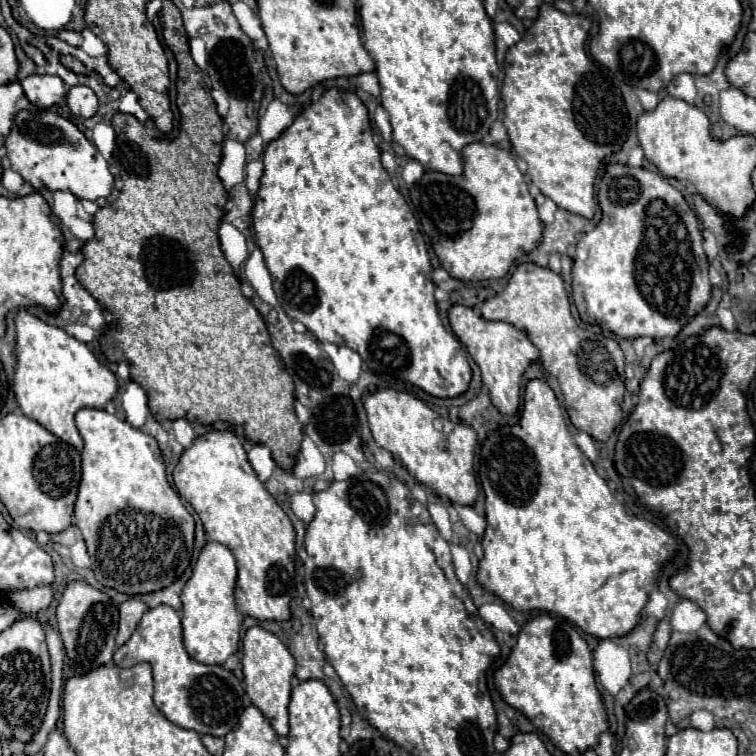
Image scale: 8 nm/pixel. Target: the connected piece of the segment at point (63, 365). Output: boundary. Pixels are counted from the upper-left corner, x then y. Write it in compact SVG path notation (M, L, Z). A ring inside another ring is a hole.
M24 309L16 315L16 333L18 365L14 375L14 393L18 407L26 417L34 419L62 441L82 449L84 441L76 429L74 415L84 407L106 409L118 393L116 375L96 359L88 345L70 337L60 327L46 325Z

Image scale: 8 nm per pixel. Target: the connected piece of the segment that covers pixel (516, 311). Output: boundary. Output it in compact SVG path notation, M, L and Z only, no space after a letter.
M534 263L518 265L506 289L484 301L480 313L488 321L506 321L526 333L538 347L548 377L556 377L563 395L558 398L568 411L572 425L586 431L592 439L606 443L622 423L624 397L624 353L612 339L596 337L582 331L570 313L570 301L564 281L558 273Z

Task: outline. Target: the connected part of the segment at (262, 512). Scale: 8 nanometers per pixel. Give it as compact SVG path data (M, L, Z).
M212 431L198 437L194 445L182 453L180 463L174 469L174 485L182 495L182 499L186 499L200 515L208 539L226 545L234 553L238 561L238 581L236 581L238 611L258 621L270 621L270 619L290 621L292 617L290 603L296 595L296 581L294 581L296 531L288 515L282 511L276 499L266 491L264 483L258 479L256 471L248 463L240 439L230 431Z

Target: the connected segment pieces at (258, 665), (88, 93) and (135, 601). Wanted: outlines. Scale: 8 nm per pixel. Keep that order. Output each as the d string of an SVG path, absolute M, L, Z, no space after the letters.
M262 627L248 629L242 643L244 643L242 663L244 663L246 693L250 701L264 713L268 723L274 727L276 735L286 737L288 735L288 703L290 703L290 691L294 683L296 661L290 655L290 651L282 645L282 641Z
M84 85L70 87L70 91L66 95L66 103L68 103L68 107L74 115L80 115L84 119L96 115L96 111L98 111L96 93L90 87L84 87Z
M132 597L128 601L124 601L120 607L120 621L118 621L118 635L116 635L116 645L120 647L122 643L126 643L130 639L130 635L134 633L134 627L138 625L138 621L142 619L142 615L148 611L146 603L140 601L138 597Z

